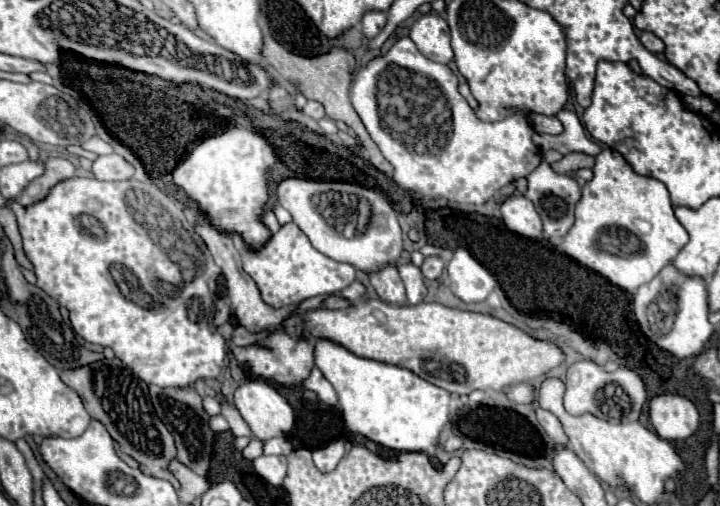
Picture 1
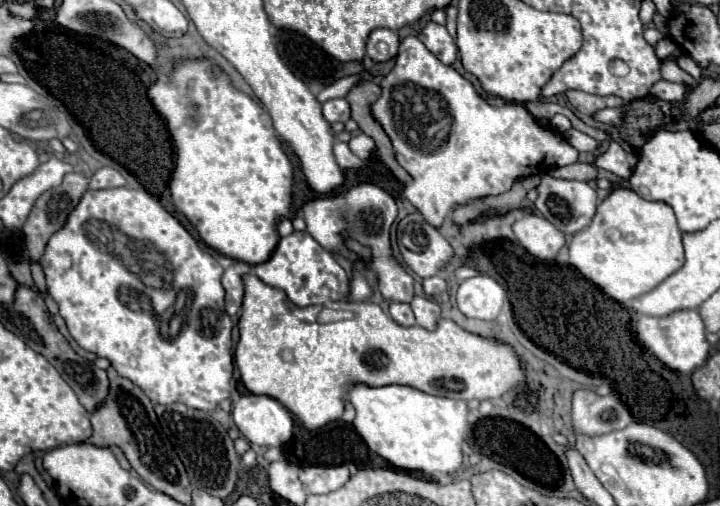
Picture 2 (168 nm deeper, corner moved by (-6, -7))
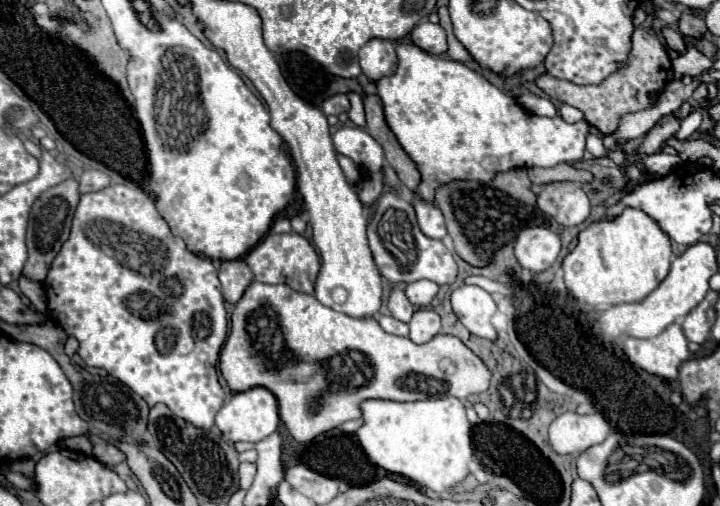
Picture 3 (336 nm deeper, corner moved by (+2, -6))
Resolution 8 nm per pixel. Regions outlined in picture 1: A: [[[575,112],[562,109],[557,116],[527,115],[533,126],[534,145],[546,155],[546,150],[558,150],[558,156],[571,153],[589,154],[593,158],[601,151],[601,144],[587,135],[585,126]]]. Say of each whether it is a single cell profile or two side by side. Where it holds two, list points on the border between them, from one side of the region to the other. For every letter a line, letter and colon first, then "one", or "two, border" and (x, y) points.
A: two, border (555, 116), (562, 125), (562, 130), (559, 133), (550, 134), (534, 131)

